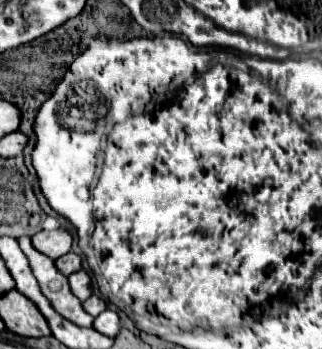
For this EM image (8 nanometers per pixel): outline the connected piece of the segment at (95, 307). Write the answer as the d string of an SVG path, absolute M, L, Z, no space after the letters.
M89 296L89 298L83 302L83 310L95 318L97 314L101 314L101 312L105 310L105 302L103 302L99 296Z

